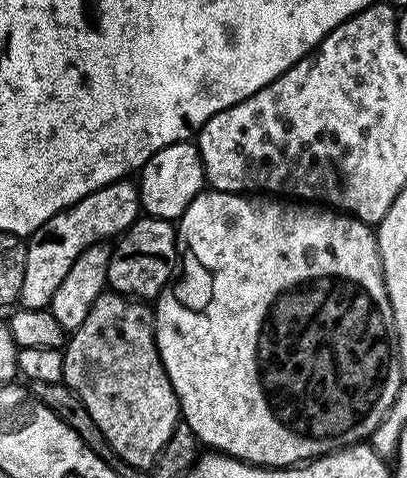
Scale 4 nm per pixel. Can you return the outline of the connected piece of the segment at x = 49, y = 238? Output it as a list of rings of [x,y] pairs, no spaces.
[[[116,181],[107,187],[87,195],[85,198],[60,211],[44,227],[40,227],[27,243],[25,261],[25,281],[21,281],[18,302],[25,307],[46,308],[57,285],[65,281],[65,273],[77,261],[79,254],[93,243],[103,243],[107,238],[118,237],[140,218],[141,200],[138,186],[131,181]]]

